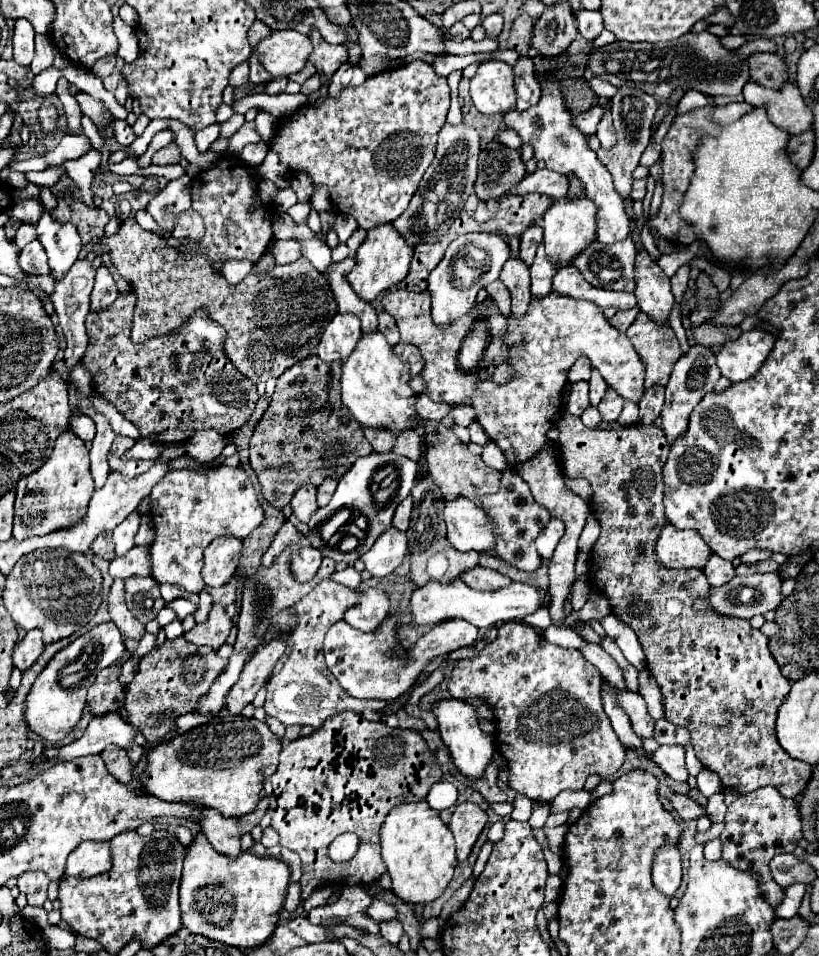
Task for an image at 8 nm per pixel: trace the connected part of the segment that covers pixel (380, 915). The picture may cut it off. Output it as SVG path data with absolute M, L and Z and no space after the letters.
M373 898L371 906L365 910L365 916L367 916L367 918L371 918L373 922L381 924L381 922L393 920L393 918L397 916L397 910L395 910L391 904L387 904L387 902L379 900L379 898Z

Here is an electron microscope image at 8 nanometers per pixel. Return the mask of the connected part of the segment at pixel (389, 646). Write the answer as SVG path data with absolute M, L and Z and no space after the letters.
M395 610L379 624L377 630L371 630L371 632L361 632L349 626L345 620L335 622L325 636L325 662L331 674L341 684L341 688L353 698L395 700L413 686L415 678L425 670L425 666L435 656L449 654L457 648L473 646L477 642L477 636L479 632L473 624L465 620L447 620L447 622L437 624L423 638L419 638L413 644L413 648L405 652L405 656L399 656L393 650L403 644L405 636L401 634L401 610Z

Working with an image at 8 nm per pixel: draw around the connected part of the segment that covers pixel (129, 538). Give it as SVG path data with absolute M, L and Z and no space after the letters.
M135 510L119 526L115 526L113 542L115 542L115 554L117 556L127 554L135 546L135 534L139 530L139 522L141 522L141 514L139 514L139 510Z

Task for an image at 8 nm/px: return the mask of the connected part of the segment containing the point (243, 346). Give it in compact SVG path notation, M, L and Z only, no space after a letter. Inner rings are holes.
M133 216L123 220L117 236L91 240L93 243L99 241L109 246L113 266L121 278L131 284L137 296L131 330L131 340L135 344L175 332L193 318L195 312L205 310L207 316L219 322L227 332L223 342L225 356L229 356L231 364L255 384L279 378L295 362L307 358L337 314L337 302L329 280L305 258L289 266L275 266L267 274L251 272L239 284L229 286L225 276L213 274L207 258L181 256L163 238L137 226ZM119 238L125 240L119 244ZM277 268L293 268L293 272L281 272Z

